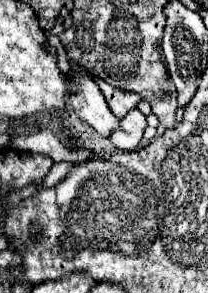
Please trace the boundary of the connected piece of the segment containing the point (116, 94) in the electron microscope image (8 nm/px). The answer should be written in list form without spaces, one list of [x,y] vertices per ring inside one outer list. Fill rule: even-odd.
[[[94,79],[94,81],[100,85],[100,89],[102,89],[104,97],[106,97],[108,107],[112,109],[112,113],[118,119],[122,119],[140,101],[140,95],[136,95],[136,93],[130,93],[130,91],[124,91],[124,89],[118,89],[118,87],[112,87],[112,85],[108,85],[108,83],[100,81],[100,79]]]

